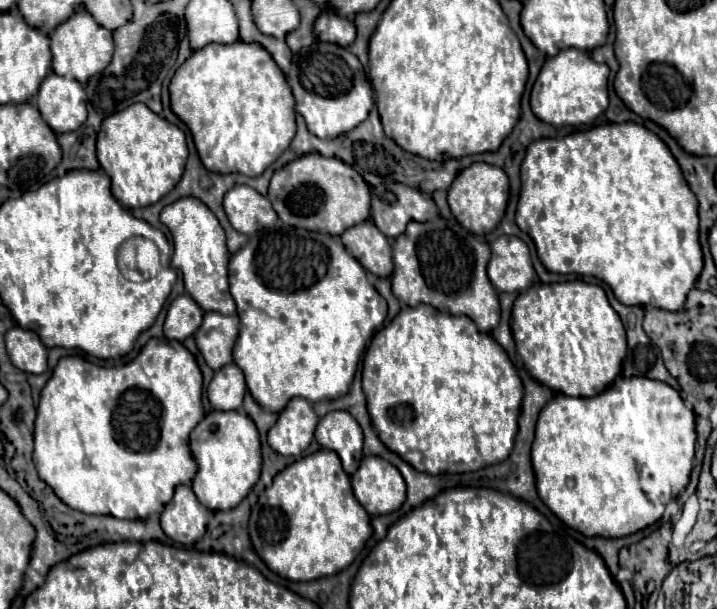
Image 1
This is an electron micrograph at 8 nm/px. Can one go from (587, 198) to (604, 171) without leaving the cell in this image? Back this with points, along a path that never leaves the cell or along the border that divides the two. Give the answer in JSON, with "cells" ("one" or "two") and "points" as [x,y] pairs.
{"cells":"one","points":[[600,188]]}

